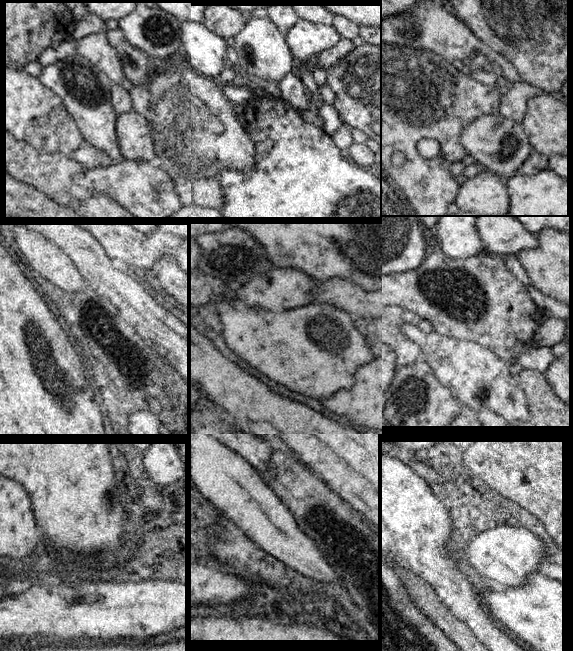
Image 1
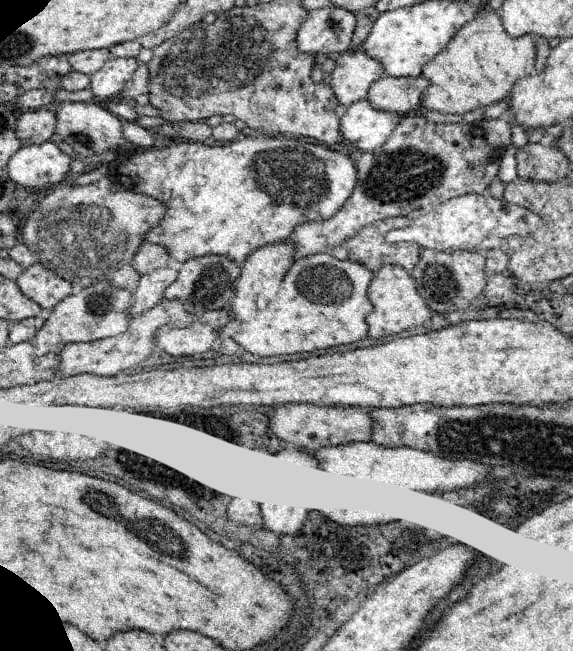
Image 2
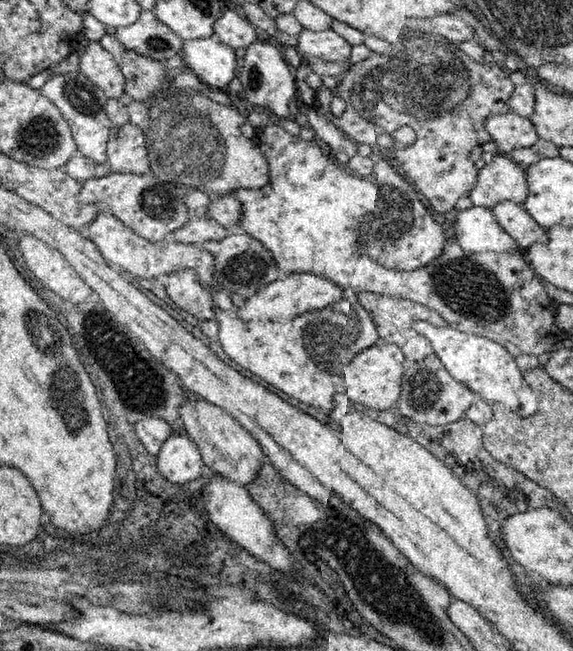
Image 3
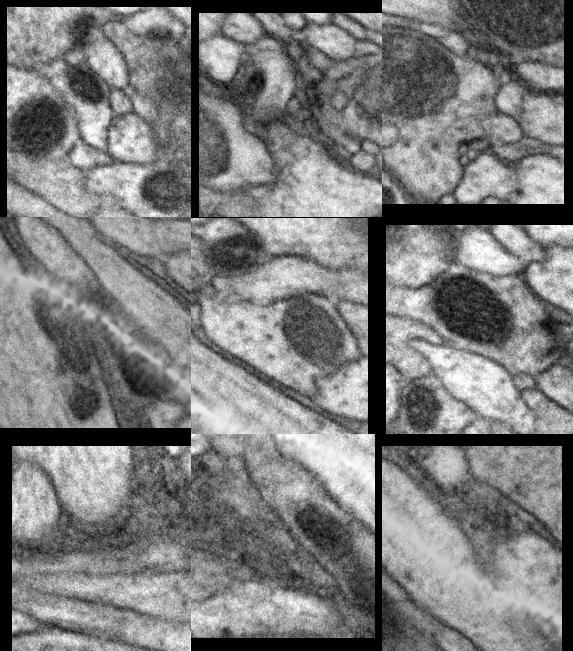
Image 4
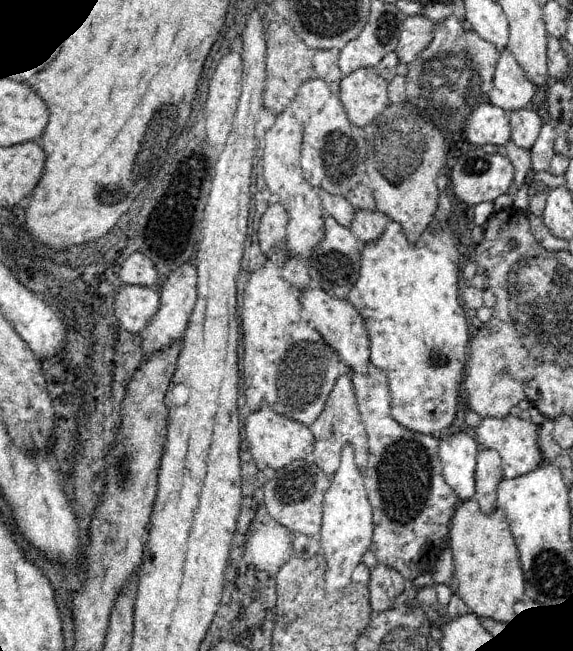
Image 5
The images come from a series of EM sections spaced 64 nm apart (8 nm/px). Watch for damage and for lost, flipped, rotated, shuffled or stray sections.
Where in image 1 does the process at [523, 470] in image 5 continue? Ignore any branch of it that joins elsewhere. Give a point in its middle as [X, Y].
[487, 195]

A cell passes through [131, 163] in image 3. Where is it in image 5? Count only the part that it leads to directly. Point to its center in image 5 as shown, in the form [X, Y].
[363, 94]

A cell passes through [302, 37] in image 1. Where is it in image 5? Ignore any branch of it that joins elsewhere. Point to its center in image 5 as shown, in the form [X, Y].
[559, 215]

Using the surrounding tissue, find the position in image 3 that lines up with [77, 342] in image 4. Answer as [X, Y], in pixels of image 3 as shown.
[69, 360]

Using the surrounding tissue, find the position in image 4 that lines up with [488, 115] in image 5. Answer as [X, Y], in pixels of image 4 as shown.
[216, 52]

